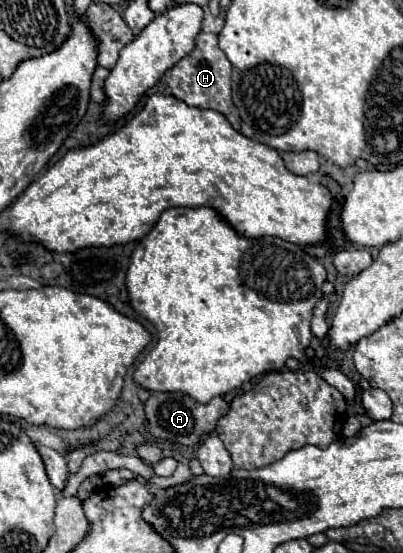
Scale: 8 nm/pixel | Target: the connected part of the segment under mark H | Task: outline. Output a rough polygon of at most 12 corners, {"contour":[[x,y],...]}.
{"contour":[[217,36],[165,72],[175,98],[217,110],[239,130],[231,64]]}

